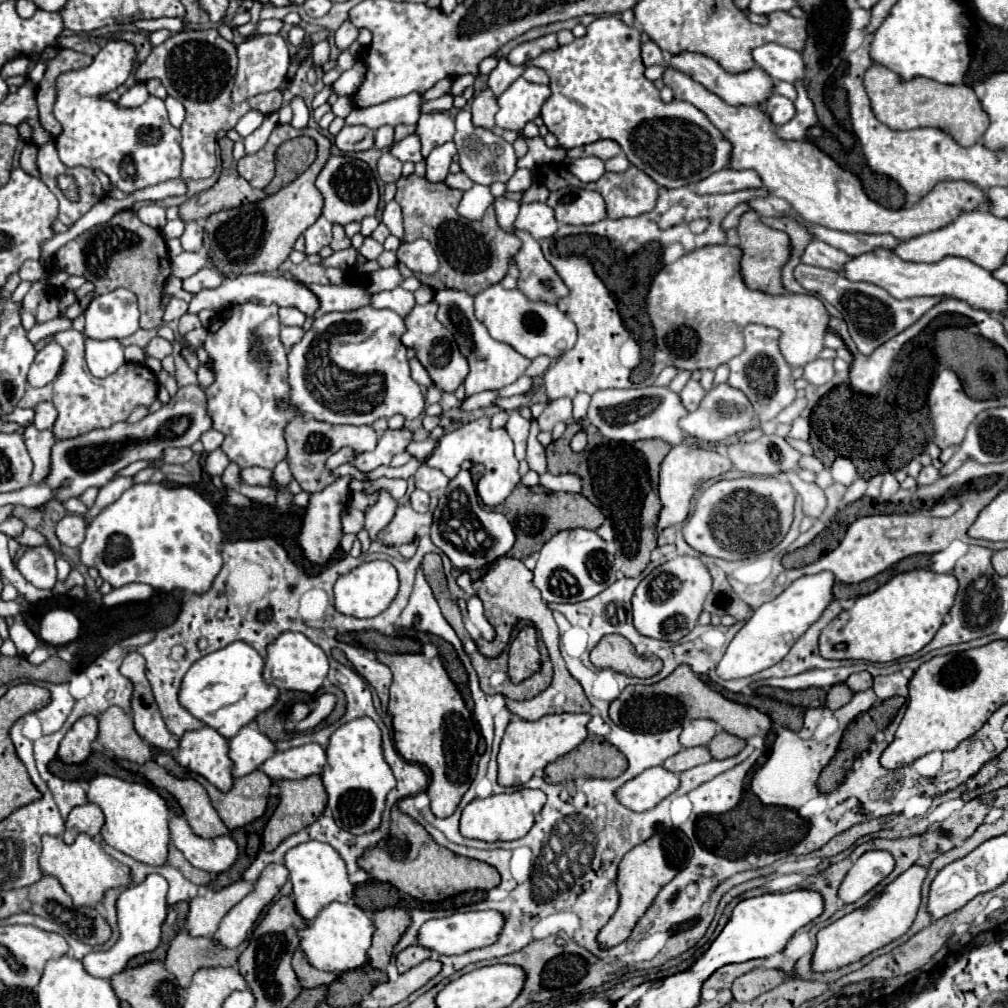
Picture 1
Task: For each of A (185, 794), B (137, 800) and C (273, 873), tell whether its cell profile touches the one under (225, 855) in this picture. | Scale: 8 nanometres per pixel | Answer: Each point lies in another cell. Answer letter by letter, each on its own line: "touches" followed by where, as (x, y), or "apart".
A: touches (200, 835)
B: touches (169, 828)
C: apart

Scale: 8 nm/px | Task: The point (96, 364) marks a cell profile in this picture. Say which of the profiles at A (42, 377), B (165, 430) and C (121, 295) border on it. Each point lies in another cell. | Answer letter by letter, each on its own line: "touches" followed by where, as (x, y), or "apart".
A: apart
B: apart
C: touches (102, 339)

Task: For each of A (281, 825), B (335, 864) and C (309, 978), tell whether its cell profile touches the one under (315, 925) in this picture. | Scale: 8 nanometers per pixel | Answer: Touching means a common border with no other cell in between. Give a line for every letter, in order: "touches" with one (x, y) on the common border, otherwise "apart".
A: apart
B: touches (327, 905)
C: touches (313, 965)

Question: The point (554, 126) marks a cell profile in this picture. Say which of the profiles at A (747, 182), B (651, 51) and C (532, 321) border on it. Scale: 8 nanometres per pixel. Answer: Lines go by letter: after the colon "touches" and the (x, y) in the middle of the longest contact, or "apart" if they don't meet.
A: touches (710, 175)
B: touches (641, 56)
C: apart

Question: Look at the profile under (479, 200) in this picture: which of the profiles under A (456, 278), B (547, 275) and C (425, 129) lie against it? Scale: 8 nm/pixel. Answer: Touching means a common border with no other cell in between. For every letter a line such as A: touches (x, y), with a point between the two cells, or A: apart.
A: touches (467, 218)
B: apart
C: apart

